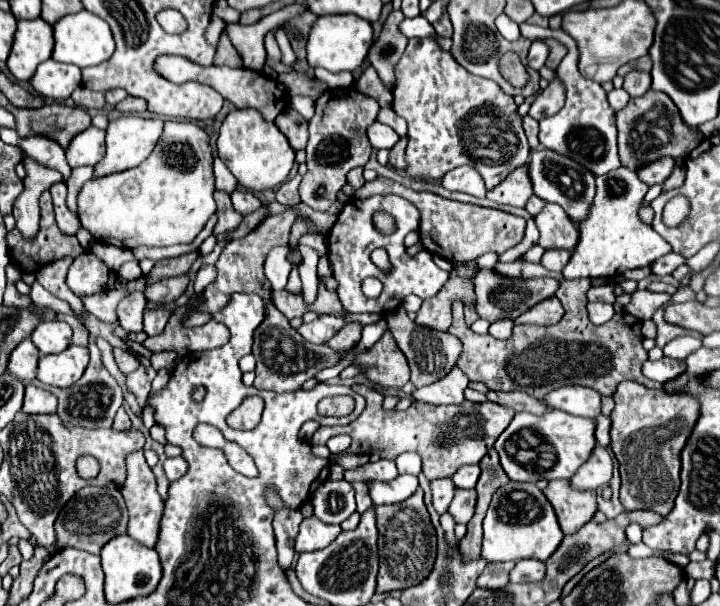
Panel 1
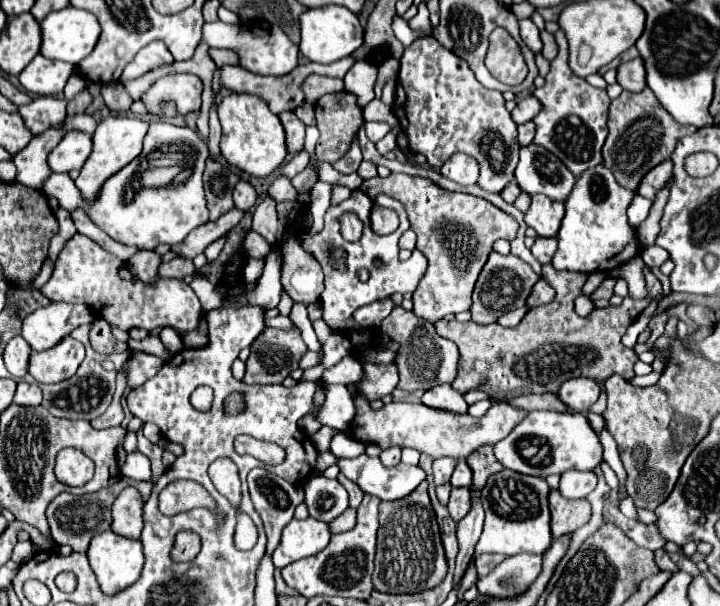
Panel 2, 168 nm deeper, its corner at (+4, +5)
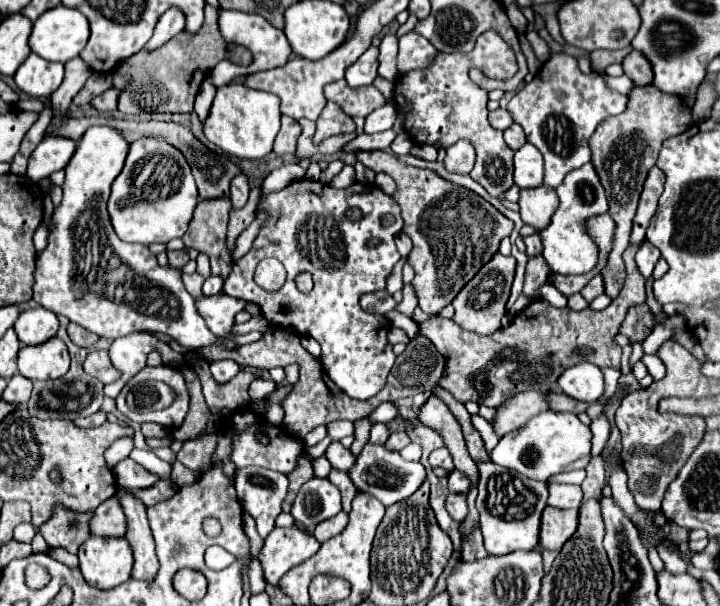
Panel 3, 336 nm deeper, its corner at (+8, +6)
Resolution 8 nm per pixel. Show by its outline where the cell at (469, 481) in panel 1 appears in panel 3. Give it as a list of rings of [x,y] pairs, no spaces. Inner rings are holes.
[[[453,470],[449,474],[449,490],[451,492],[455,492],[455,494],[467,494],[469,488],[471,488],[471,480],[463,472]]]

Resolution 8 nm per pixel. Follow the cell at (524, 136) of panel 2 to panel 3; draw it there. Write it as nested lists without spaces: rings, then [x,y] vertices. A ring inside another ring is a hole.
[[[511,124],[511,126],[503,132],[503,138],[505,138],[507,146],[513,148],[513,150],[517,150],[517,148],[521,148],[521,146],[525,144],[525,134],[523,134],[523,128],[521,128],[519,124]]]

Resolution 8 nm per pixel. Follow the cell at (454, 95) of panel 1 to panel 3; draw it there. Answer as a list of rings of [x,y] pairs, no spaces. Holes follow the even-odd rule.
[[[487,32],[487,36],[481,36],[473,48],[473,52],[469,54],[439,54],[435,58],[435,62],[427,68],[427,70],[413,70],[409,74],[399,76],[397,84],[395,84],[395,104],[397,108],[401,108],[405,112],[405,132],[419,144],[439,144],[439,146],[451,146],[455,144],[459,138],[467,138],[475,150],[477,150],[477,162],[475,168],[471,172],[471,178],[475,182],[479,182],[491,196],[499,198],[503,196],[515,182],[513,182],[513,150],[509,146],[505,146],[503,142],[503,132],[491,128],[489,120],[487,120],[487,92],[481,90],[475,82],[471,82],[469,78],[469,70],[471,68],[479,68],[481,60],[485,62],[485,56],[481,56],[481,50],[485,46],[507,46],[507,56],[515,56],[513,50],[509,48],[509,44],[497,34],[497,32]]]

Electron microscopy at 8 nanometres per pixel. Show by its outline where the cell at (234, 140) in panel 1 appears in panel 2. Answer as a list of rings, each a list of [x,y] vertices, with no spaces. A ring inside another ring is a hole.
[[[231,93],[221,101],[217,113],[223,127],[221,155],[227,159],[229,165],[253,177],[269,177],[285,161],[285,131],[279,117],[269,111],[265,101],[247,93]]]

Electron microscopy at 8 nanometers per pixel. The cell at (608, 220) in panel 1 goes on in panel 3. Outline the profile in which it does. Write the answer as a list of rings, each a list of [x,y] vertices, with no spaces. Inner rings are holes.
[[[585,164],[577,170],[573,170],[571,174],[567,174],[567,178],[557,188],[557,196],[561,200],[559,208],[555,210],[551,224],[541,230],[543,258],[547,260],[549,268],[557,274],[585,274],[597,264],[597,246],[589,238],[589,234],[583,226],[583,220],[589,216],[605,214],[609,210],[607,198],[605,198],[601,182],[597,178],[595,168],[591,164]]]

